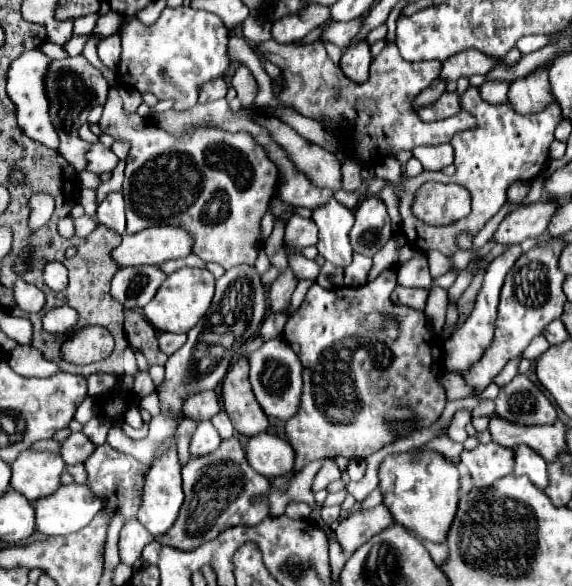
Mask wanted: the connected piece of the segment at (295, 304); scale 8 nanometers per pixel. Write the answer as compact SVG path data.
M304 280L300 281L292 294L291 301L289 306L286 309L286 312L291 315L293 314L302 304L304 297L308 289L316 282L316 280Z

